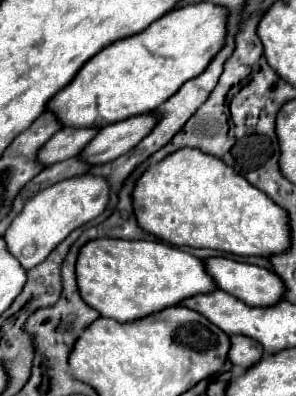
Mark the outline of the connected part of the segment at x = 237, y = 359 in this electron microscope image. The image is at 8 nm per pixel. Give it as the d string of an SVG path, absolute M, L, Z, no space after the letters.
M230 336L230 344L232 346L230 346L230 352L228 352L228 358L236 366L250 368L254 362L258 362L262 358L262 346L252 338Z

